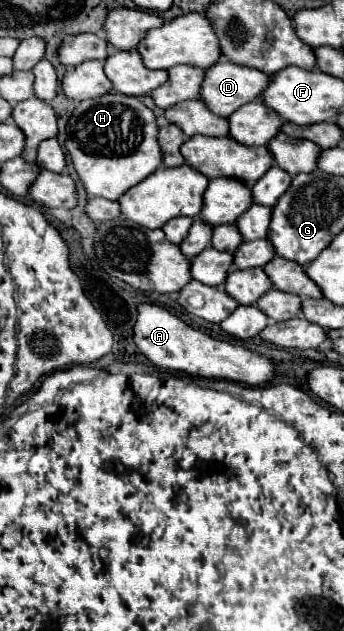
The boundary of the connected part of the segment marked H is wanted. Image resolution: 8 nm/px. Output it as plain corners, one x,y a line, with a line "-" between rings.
109,92
99,98
83,100
77,104
75,112
67,122
67,150
73,158
75,170
89,196
103,196
109,200
119,200
129,188
137,186
149,174
153,174
163,164
163,150
159,150
159,126
153,112
137,98
123,96
119,92

